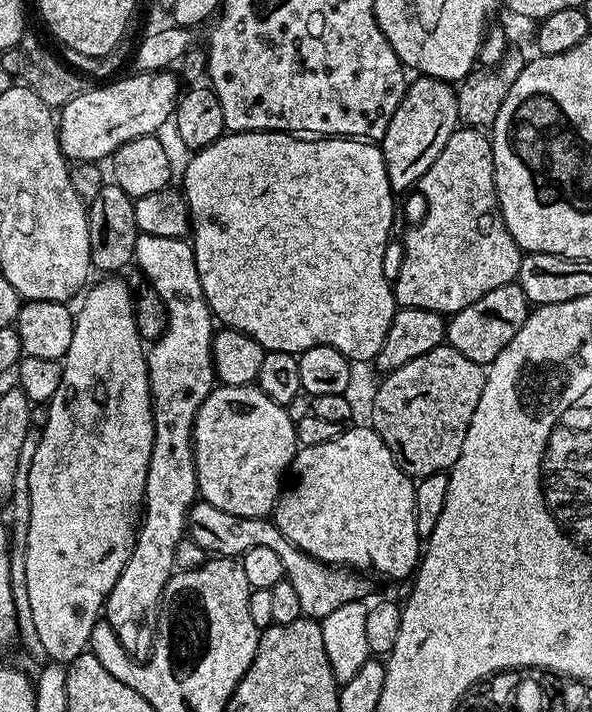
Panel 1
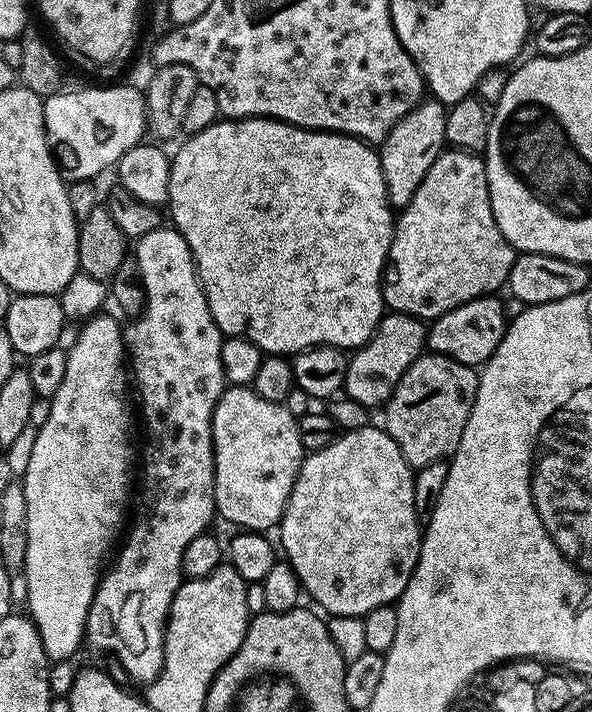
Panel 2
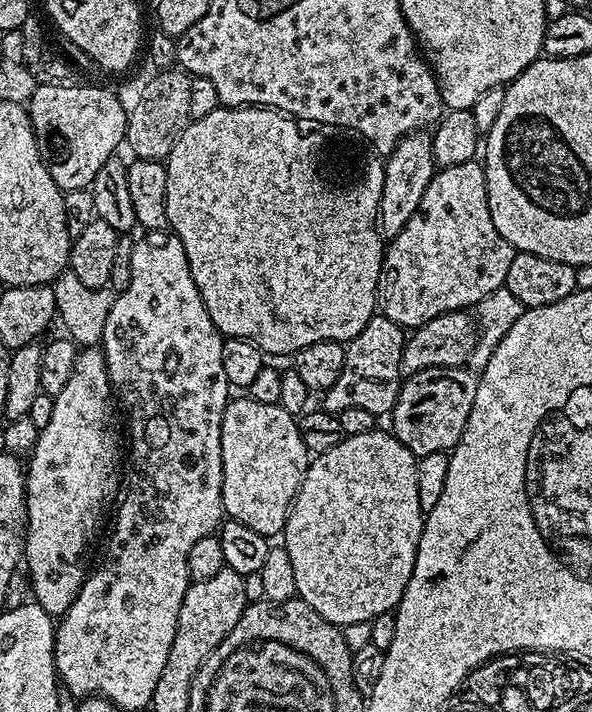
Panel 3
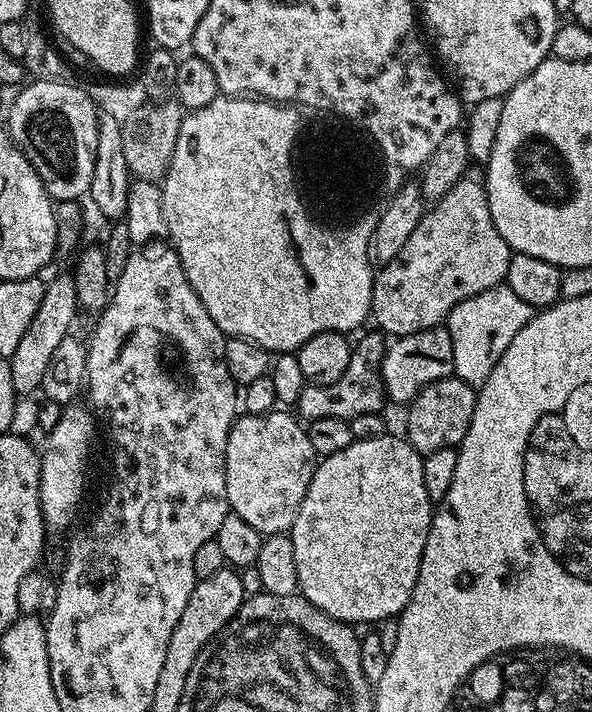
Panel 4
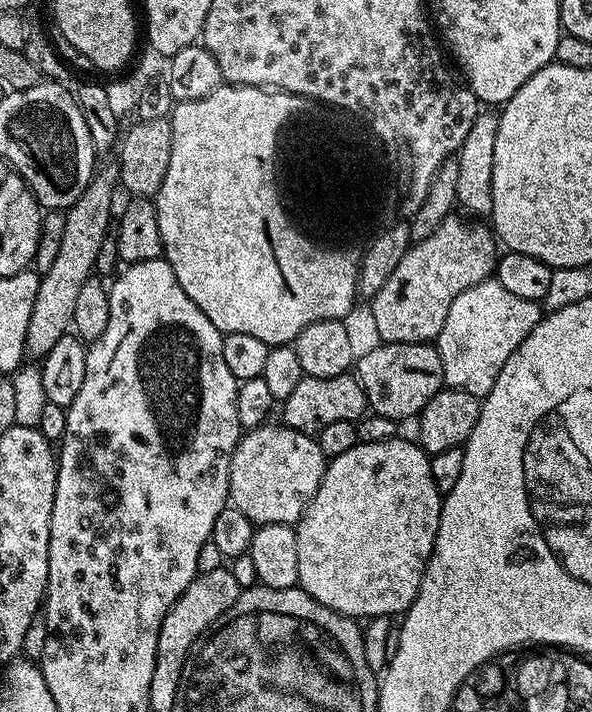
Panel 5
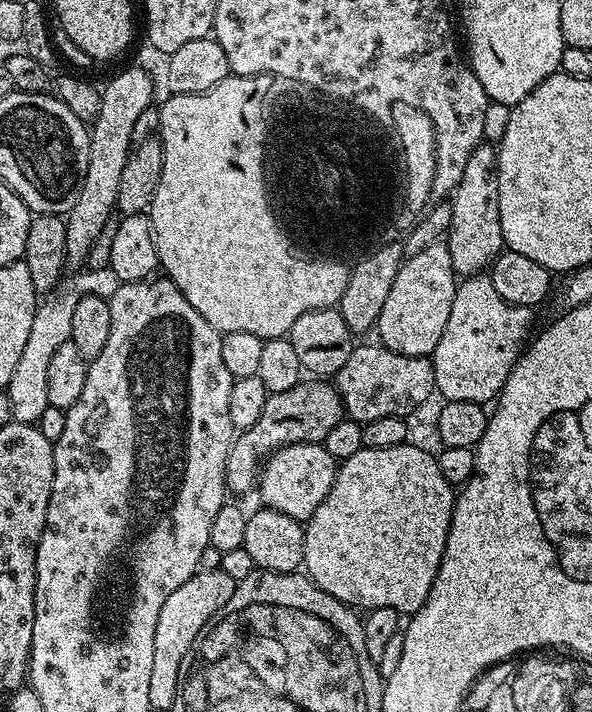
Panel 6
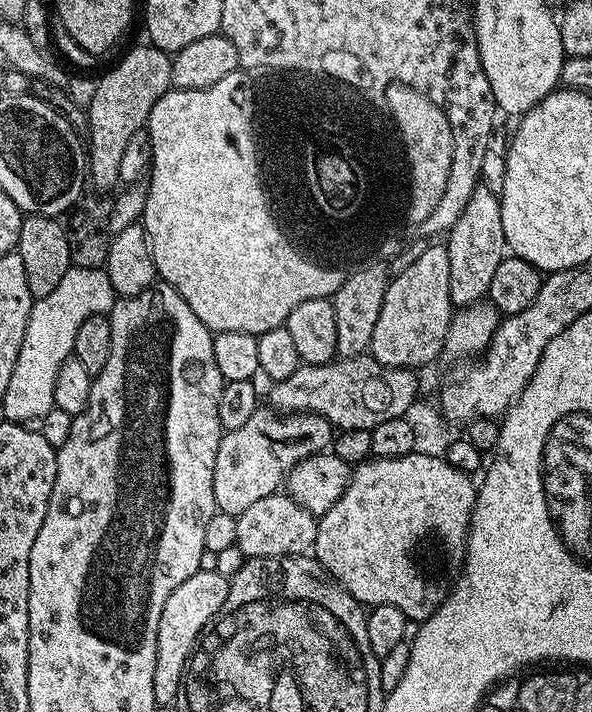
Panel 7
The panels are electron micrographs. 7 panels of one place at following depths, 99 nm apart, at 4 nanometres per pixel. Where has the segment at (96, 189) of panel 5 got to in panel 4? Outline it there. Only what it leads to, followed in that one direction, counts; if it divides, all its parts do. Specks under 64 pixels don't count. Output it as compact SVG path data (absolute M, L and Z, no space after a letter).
M71 274L56 276L45 283L42 306L38 306L38 314L34 314L30 327L26 334L22 334L22 339L18 341L18 347L10 358L11 381L14 382L17 397L28 398L40 392L42 378L46 375L46 365L50 363L54 349L61 344L62 338L73 331L72 323L76 320L79 308L78 294L74 290L74 278Z

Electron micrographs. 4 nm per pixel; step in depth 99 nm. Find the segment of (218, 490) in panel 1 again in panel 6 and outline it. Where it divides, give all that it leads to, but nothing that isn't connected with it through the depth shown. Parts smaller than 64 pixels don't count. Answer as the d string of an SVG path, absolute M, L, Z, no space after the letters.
M291 444L285 448L279 448L264 461L258 473L259 503L265 508L273 508L282 514L290 514L290 518L301 522L307 522L318 510L322 498L330 494L330 486L336 477L338 462L330 454L326 454L323 444Z

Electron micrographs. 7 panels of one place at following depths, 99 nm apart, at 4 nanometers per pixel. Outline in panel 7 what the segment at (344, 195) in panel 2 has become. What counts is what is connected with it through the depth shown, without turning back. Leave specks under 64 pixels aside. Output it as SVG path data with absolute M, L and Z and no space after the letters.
M238 73L226 74L222 82L214 82L214 86L206 86L206 90L182 90L181 88L172 88L165 96L158 98L154 102L154 110L150 110L146 129L152 143L152 165L150 175L146 180L148 197L142 223L144 232L148 235L148 245L152 251L152 261L156 267L157 277L163 283L169 284L177 294L198 314L202 323L211 328L213 333L229 332L238 330L239 332L248 332L251 336L261 336L266 330L283 328L290 318L290 310L298 306L301 302L310 302L310 298L330 298L340 289L338 276L328 272L320 272L320 268L303 264L294 259L286 250L286 245L278 239L278 234L270 230L268 215L262 214L262 202L259 199L258 186L254 186L254 177L252 177L252 143L248 138L248 120L250 118L250 97L246 90L246 81L244 76Z

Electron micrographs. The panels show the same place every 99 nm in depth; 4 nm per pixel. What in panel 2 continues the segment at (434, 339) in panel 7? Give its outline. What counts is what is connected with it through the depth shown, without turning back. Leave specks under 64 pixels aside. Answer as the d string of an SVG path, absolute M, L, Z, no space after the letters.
M445 150L434 166L430 166L426 178L422 178L422 186L418 186L414 198L410 198L395 221L382 277L384 303L391 311L410 314L425 322L434 321L474 298L499 293L499 288L507 285L517 255L496 225L483 155L467 150Z

